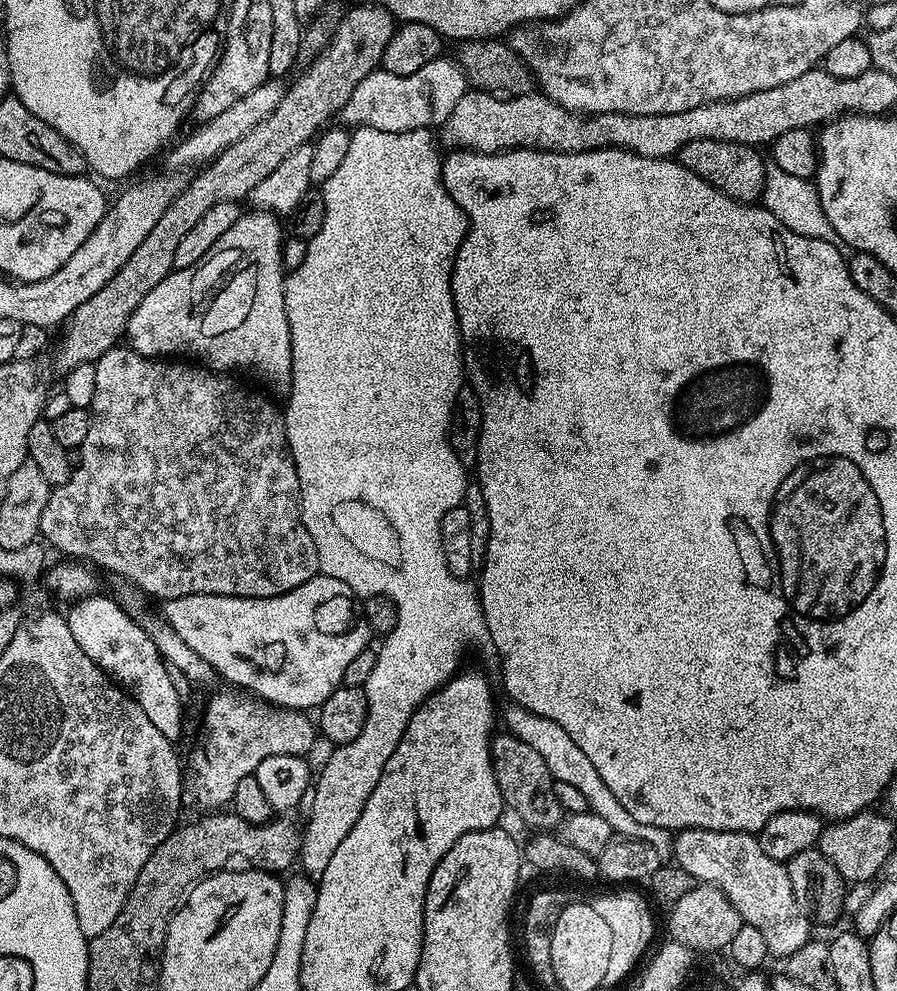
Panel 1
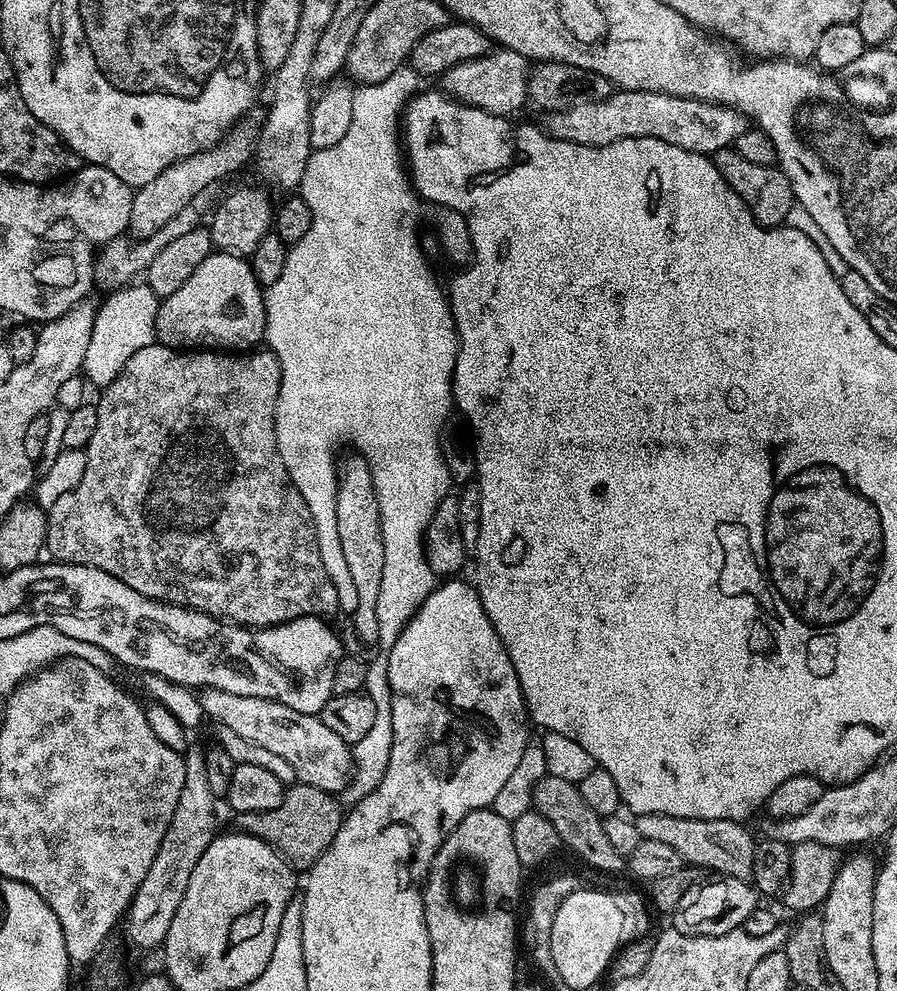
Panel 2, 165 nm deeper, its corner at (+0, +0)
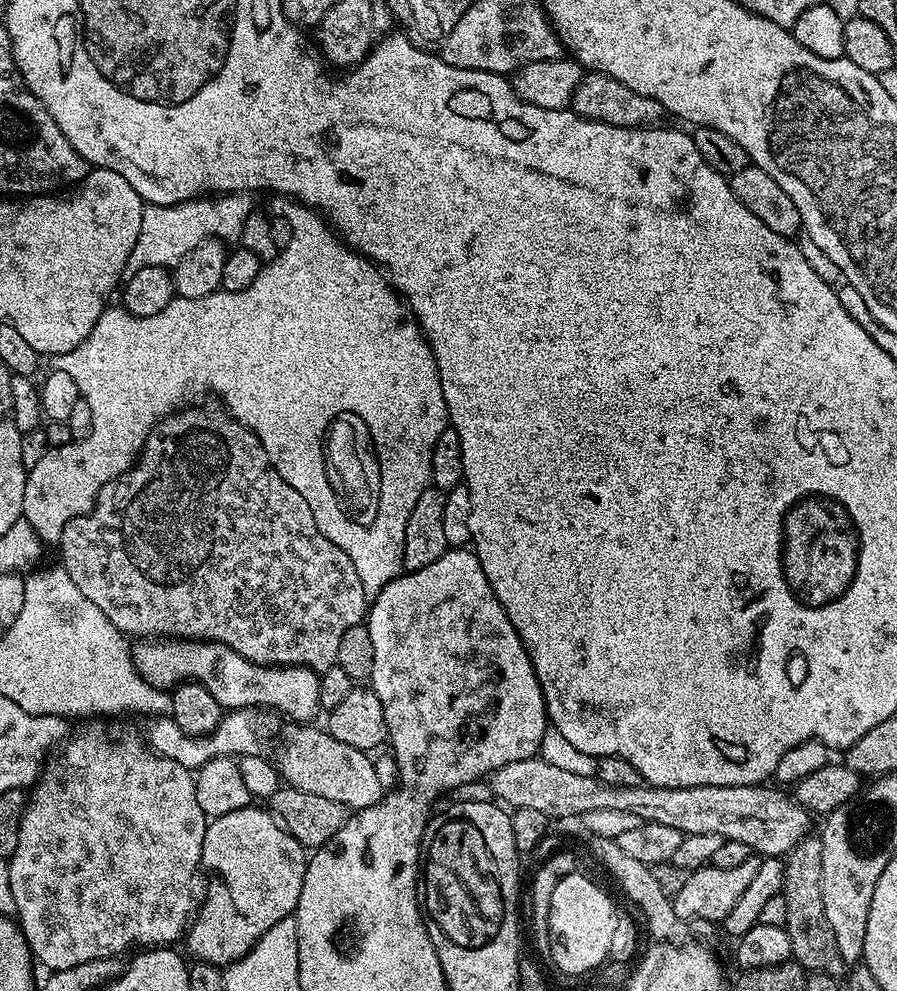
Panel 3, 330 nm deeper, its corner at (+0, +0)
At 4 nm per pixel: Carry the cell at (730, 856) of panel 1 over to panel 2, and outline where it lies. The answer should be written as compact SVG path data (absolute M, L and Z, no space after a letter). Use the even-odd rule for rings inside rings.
M642 814L635 817L636 829L641 840L666 842L680 855L683 863L688 866L695 866L697 869L709 868L709 873L722 876L733 876L739 880L748 880L752 875L752 863L754 862L754 850L757 841L752 840L750 833L744 829L743 823L735 820L703 820L702 818L674 818L670 814Z

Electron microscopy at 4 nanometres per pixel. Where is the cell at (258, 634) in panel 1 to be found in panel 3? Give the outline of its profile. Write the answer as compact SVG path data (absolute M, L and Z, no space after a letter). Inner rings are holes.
M144 638L133 643L130 648L132 661L138 670L138 674L150 686L171 690L178 684L201 684L218 698L221 708L235 710L247 708L249 710L261 710L260 708L273 708L284 716L289 716L292 722L312 722L316 715L322 712L318 702L319 675L310 668L299 664L286 664L283 666L265 666L252 664L242 654L238 654L230 646L219 644L217 640L186 640L183 638Z

